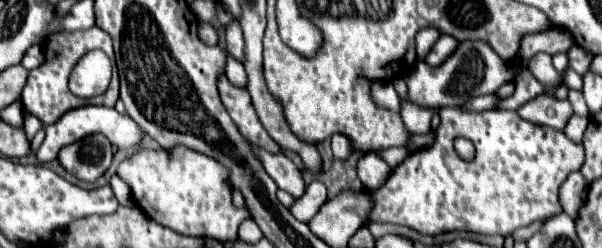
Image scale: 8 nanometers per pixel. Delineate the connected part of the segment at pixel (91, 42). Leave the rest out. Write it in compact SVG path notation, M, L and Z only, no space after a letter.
M93 26L91 30L77 30L77 32L69 32L69 30L59 30L55 34L49 36L47 40L47 52L45 52L45 62L31 70L29 72L29 78L27 78L27 84L23 88L23 94L21 94L21 100L23 100L23 106L27 108L29 114L35 114L45 126L53 124L55 120L59 120L67 110L71 108L79 108L79 106L87 106L87 104L101 104L101 106L115 106L117 98L119 98L119 78L117 78L117 68L115 68L115 78L113 82L109 84L107 92L103 92L101 96L95 96L95 98L79 98L75 94L71 94L71 90L67 88L67 78L73 70L73 66L77 64L77 60L87 52L87 50L95 50L95 48L101 48L109 58L111 62L115 64L115 56L113 56L113 46L111 46L111 36L107 32L103 32L101 28Z

